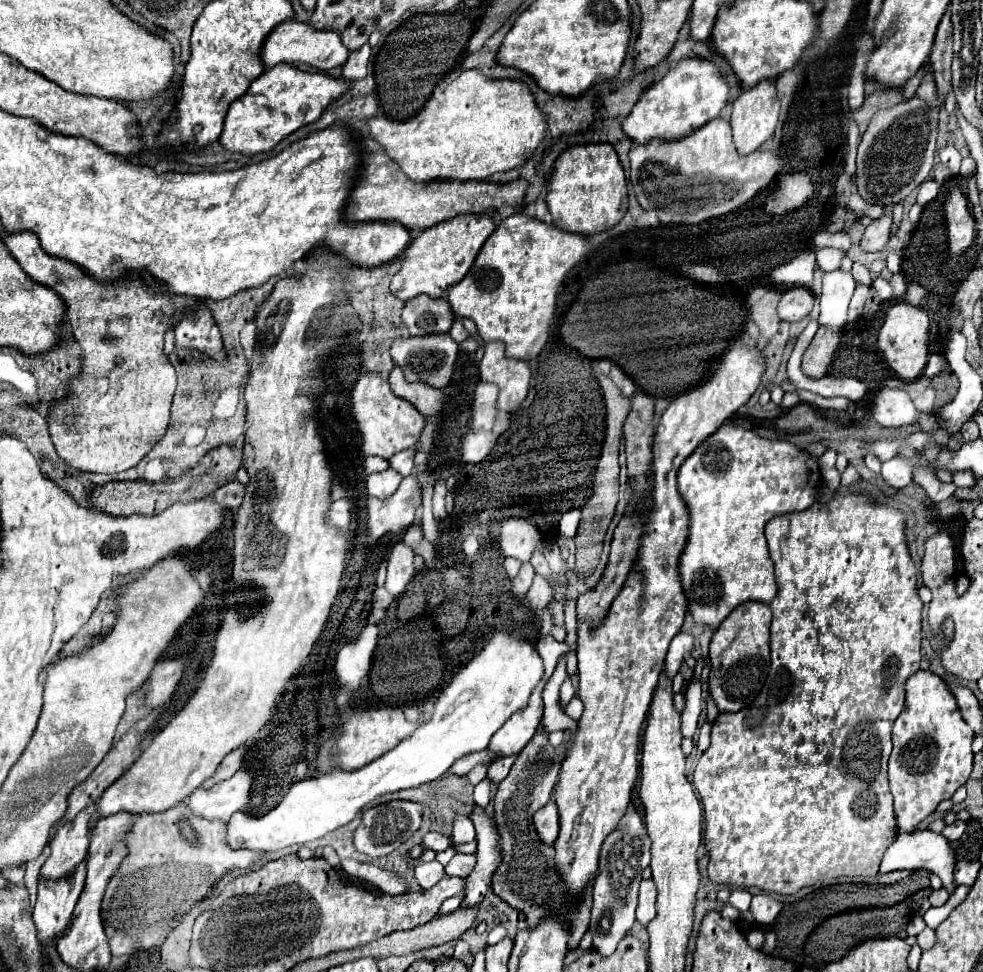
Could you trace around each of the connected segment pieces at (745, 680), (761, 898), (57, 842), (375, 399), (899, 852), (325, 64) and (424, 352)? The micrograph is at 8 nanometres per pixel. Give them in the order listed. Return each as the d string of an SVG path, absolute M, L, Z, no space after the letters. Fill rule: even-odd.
M749 601L729 613L715 629L709 647L709 693L719 711L741 711L749 707L765 685L771 667L770 650L771 609L765 603Z
M765 893L755 895L753 903L751 903L751 915L761 925L773 923L781 909L783 909L783 903L777 901L777 899L773 899L773 897L769 897L769 895L765 895Z
M89 805L73 821L65 821L57 827L55 837L49 843L51 855L41 869L43 877L67 877L81 861L85 861L89 847L89 821L95 815L97 807Z
M381 373L361 375L351 393L351 407L353 419L361 433L359 449L363 455L377 455L383 459L391 459L395 453L413 447L425 427L425 417L409 401L393 395L393 391L389 389L387 375Z
M901 829L897 831L895 841L889 845L889 849L885 851L881 865L879 865L879 873L891 873L891 871L899 871L899 869L929 869L931 873L939 875L943 881L943 887L949 891L949 895L953 895L953 891L957 889L957 883L953 879L953 871L955 871L955 863L957 863L957 853L953 849L953 845L939 833L933 833L929 829L915 829L909 833L903 833Z
M287 19L285 23L277 25L273 33L267 37L261 53L261 59L265 59L263 61L265 67L273 67L277 63L289 63L289 65L307 63L319 71L329 71L333 67L339 67L347 61L347 57L349 57L349 51L341 43L341 37L337 31L319 31L309 23L301 23L297 19Z
M449 335L397 339L391 347L391 359L397 367L401 367L405 379L409 383L425 383L429 387L447 387L449 385L453 371L455 371L457 357L459 357L457 343Z

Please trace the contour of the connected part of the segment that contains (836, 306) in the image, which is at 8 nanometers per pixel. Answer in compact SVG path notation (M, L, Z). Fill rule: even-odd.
M831 271L823 275L819 327L843 327L845 325L853 289L855 289L855 281L851 273Z

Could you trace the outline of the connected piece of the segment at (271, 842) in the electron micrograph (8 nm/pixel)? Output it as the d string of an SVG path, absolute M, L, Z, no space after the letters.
M503 631L489 633L483 651L475 655L475 659L439 693L431 719L421 723L415 733L361 769L335 769L321 777L291 785L285 797L259 817L249 811L233 813L227 821L227 845L233 849L253 849L263 853L291 845L305 845L347 825L355 819L359 809L383 793L411 789L439 779L459 757L483 751L495 731L499 731L517 709L527 705L529 695L541 677L543 661L531 643L519 641Z

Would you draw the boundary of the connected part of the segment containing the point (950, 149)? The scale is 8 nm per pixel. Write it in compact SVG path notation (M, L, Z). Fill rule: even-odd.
M941 145L941 147L939 147L939 151L937 151L937 155L939 155L939 161L941 161L943 165L951 167L951 169L953 169L953 173L959 173L961 153L959 153L953 145Z

